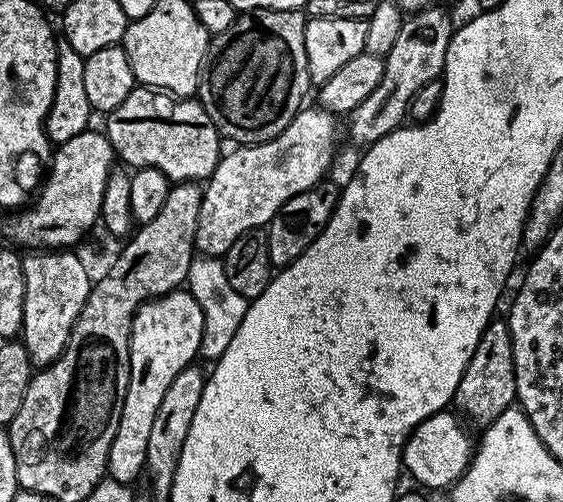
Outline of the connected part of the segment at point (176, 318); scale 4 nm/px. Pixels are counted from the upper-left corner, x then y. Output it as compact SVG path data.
M187 290L168 292L157 296L155 300L138 309L132 319L132 345L130 346L130 382L126 390L126 398L122 406L122 418L118 422L118 434L114 434L114 442L110 442L107 475L124 485L131 485L132 480L141 478L147 462L147 443L150 437L150 426L154 416L165 397L166 390L184 368L197 359L199 343L202 342L203 312L202 307L195 301Z

